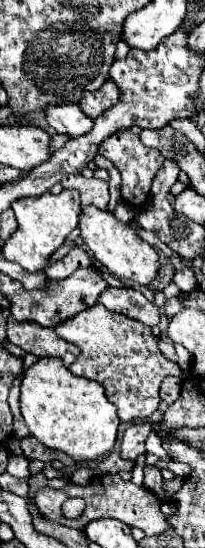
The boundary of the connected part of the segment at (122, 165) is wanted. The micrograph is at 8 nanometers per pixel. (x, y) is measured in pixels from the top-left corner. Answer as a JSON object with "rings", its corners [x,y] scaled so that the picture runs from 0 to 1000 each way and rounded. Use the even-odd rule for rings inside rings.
{"rings":[[[571,241],[571,245],[541,245],[532,252],[512,252],[512,259],[493,259],[483,266],[483,277],[551,296],[551,303],[580,310],[590,318],[590,361],[649,380],[649,383],[678,383],[717,372],[727,358],[737,358],[737,336],[746,336],[746,325],[756,318],[776,314],[785,299],[795,299],[795,285],[776,274],[746,274],[746,270],[717,270],[688,263],[678,248],[649,245],[649,241]]]}

